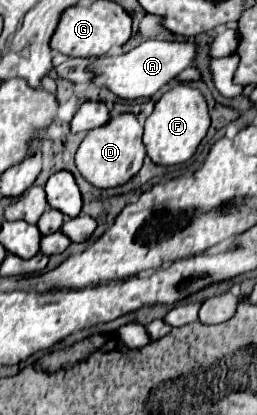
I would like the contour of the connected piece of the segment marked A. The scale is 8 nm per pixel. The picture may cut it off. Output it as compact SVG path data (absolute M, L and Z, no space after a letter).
M144 41L142 45L130 49L128 53L122 53L118 57L110 57L104 55L100 59L88 59L88 73L94 79L104 79L104 87L110 89L114 95L122 97L122 99L140 99L140 97L150 97L154 95L158 89L162 89L164 85L170 83L170 79L174 79L180 71L184 71L186 67L192 65L192 57L194 57L194 43L188 41Z

